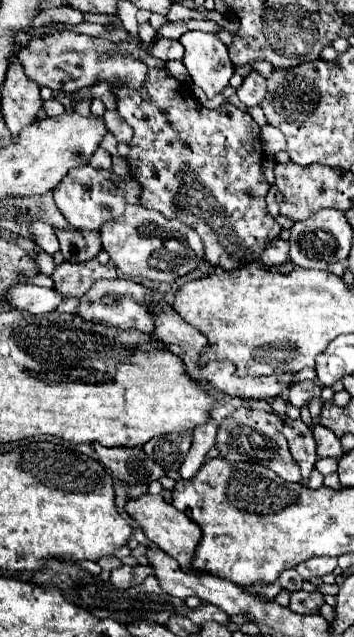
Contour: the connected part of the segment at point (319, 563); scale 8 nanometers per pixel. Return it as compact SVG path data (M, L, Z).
M314 557L314 559L300 563L296 567L296 571L302 575L304 581L308 581L312 577L324 577L324 575L332 573L336 569L336 565L338 565L338 561L334 557Z

